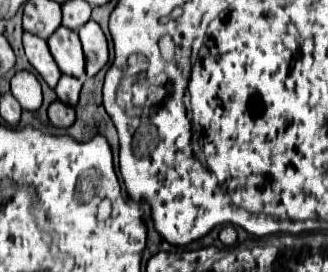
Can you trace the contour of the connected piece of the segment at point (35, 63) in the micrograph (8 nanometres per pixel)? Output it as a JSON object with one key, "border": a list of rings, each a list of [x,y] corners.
{"border":[[[24,31],[22,41],[24,41],[24,51],[26,51],[26,57],[28,57],[30,65],[32,65],[32,67],[40,73],[40,77],[54,89],[62,73],[58,71],[58,65],[54,63],[54,57],[50,57],[50,51],[48,51],[48,47],[46,47],[46,41],[40,39],[38,35],[28,33],[28,31]]]}

